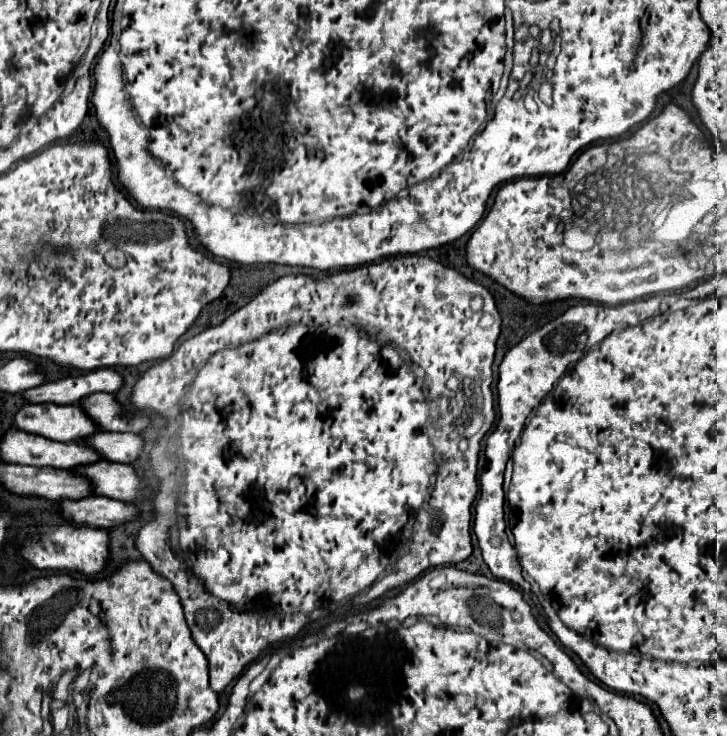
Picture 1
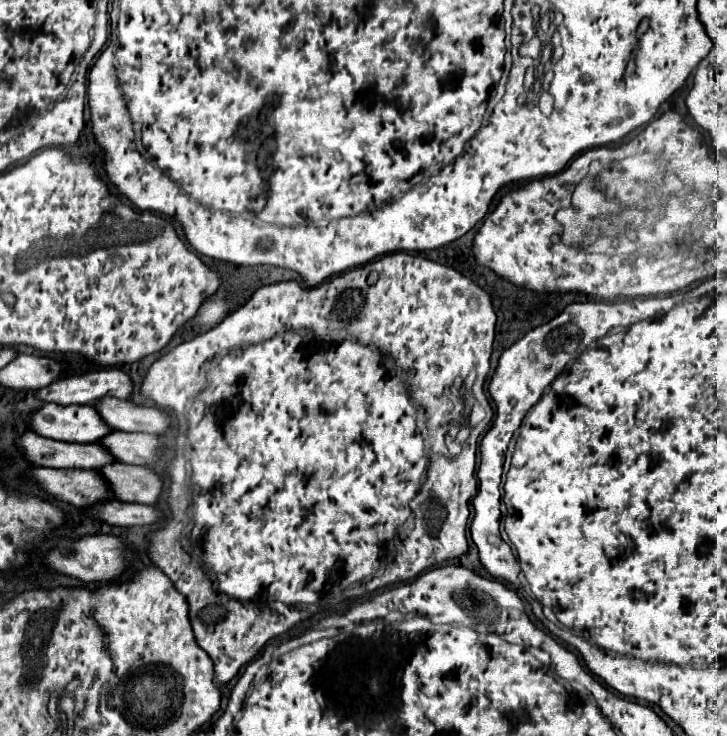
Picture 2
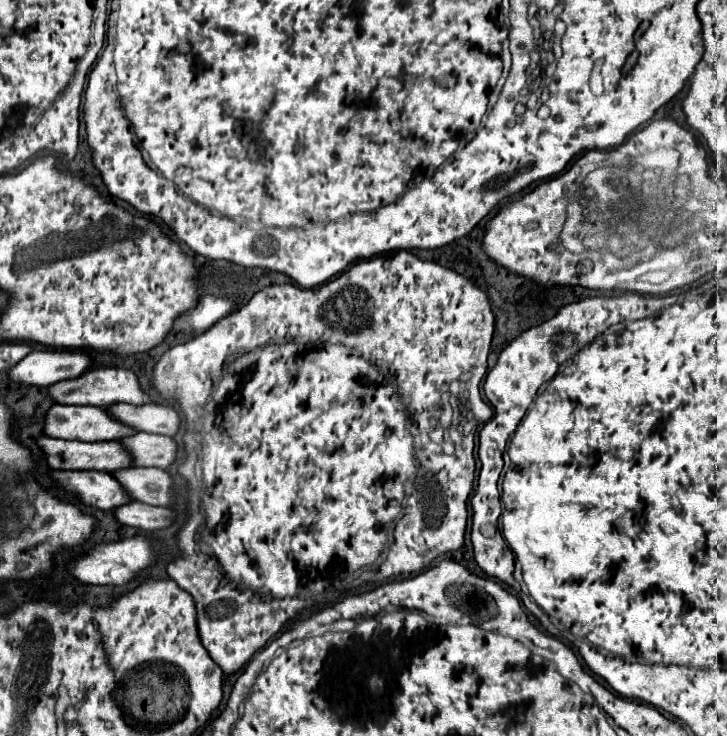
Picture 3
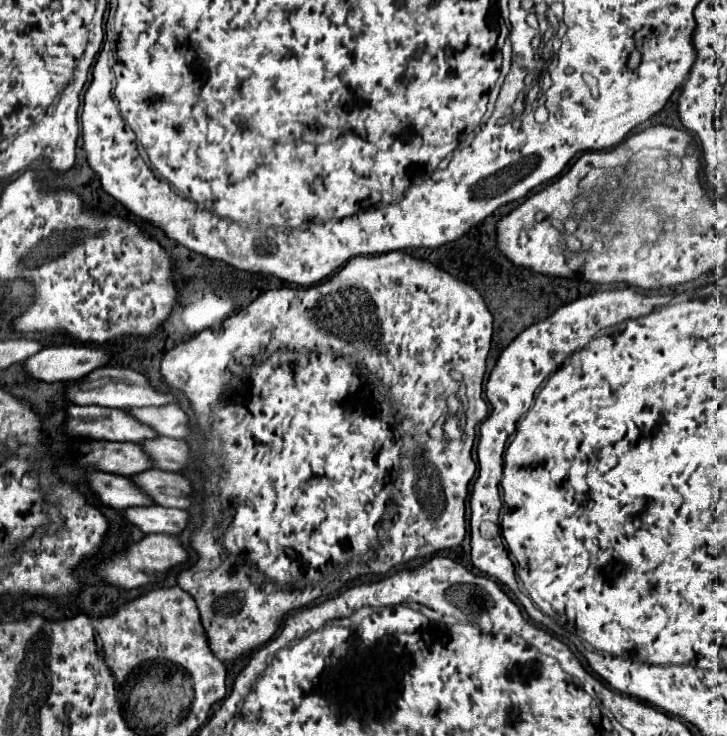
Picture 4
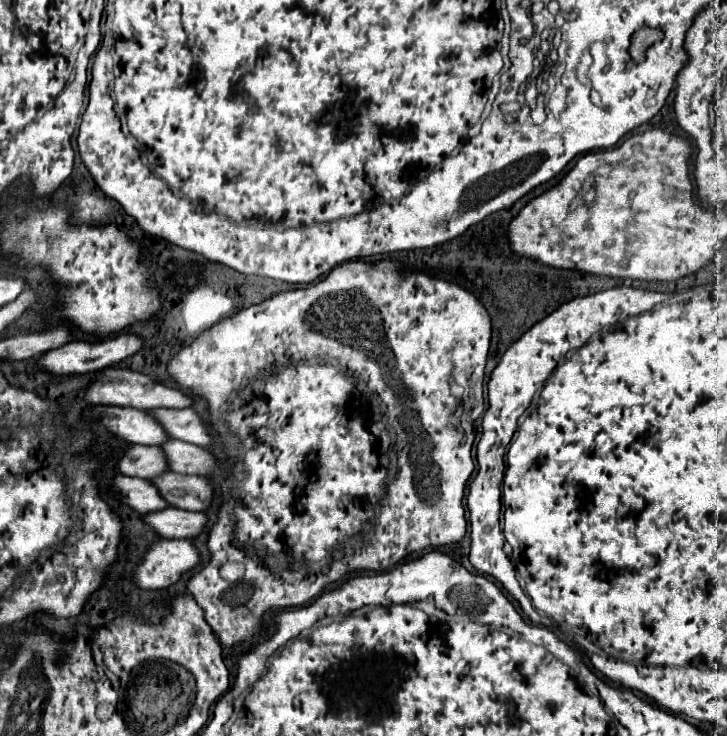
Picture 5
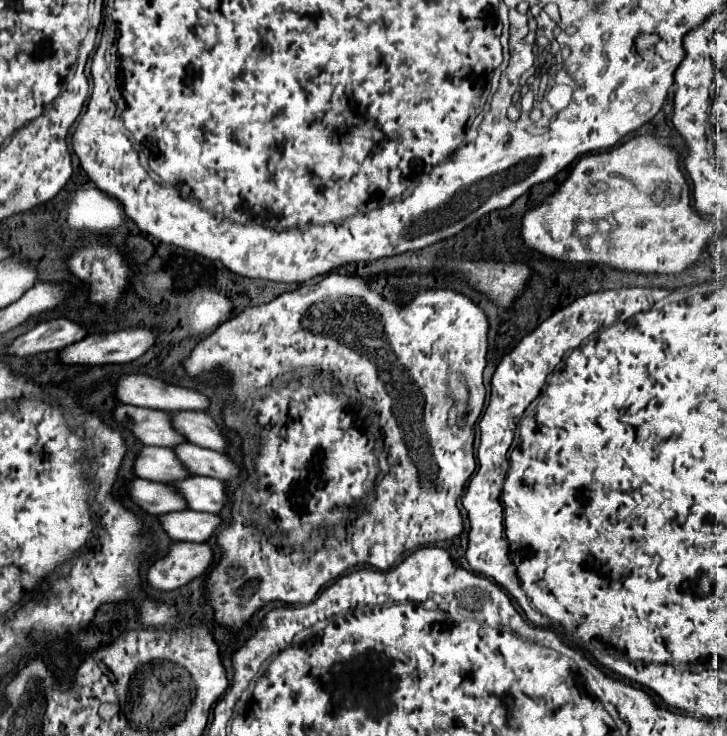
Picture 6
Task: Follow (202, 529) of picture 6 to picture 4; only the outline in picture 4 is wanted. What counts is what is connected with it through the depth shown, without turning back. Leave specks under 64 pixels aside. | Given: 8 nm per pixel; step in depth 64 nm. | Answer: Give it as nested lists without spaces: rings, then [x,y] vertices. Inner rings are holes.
[[[152,506],[152,508],[128,508],[126,518],[132,524],[140,526],[144,534],[158,532],[158,534],[176,536],[176,534],[182,534],[182,530],[186,528],[190,514],[186,510]]]

